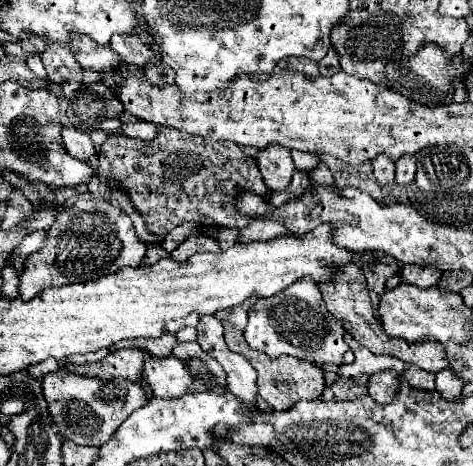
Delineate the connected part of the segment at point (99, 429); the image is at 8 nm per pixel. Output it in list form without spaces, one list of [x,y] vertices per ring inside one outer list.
[[[59,368],[57,372],[45,374],[41,382],[45,400],[49,404],[49,412],[53,416],[53,422],[63,438],[73,440],[75,444],[87,444],[87,446],[103,446],[109,442],[113,432],[133,414],[137,408],[141,408],[147,402],[145,390],[129,380],[97,380],[97,378],[85,378],[69,372],[67,368]]]

